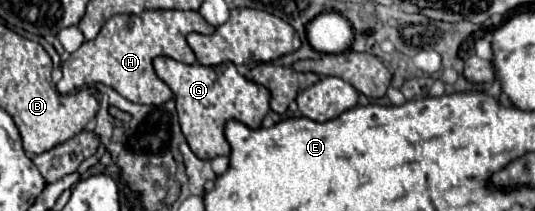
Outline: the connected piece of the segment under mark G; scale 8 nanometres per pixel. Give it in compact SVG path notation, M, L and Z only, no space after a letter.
M170 57L154 59L156 75L174 91L176 109L182 133L190 149L200 159L214 159L218 155L228 155L228 141L224 137L224 125L230 119L236 119L250 129L258 129L262 119L270 111L270 91L254 81L244 79L234 63L222 63L216 67L204 67L200 63L186 65Z

